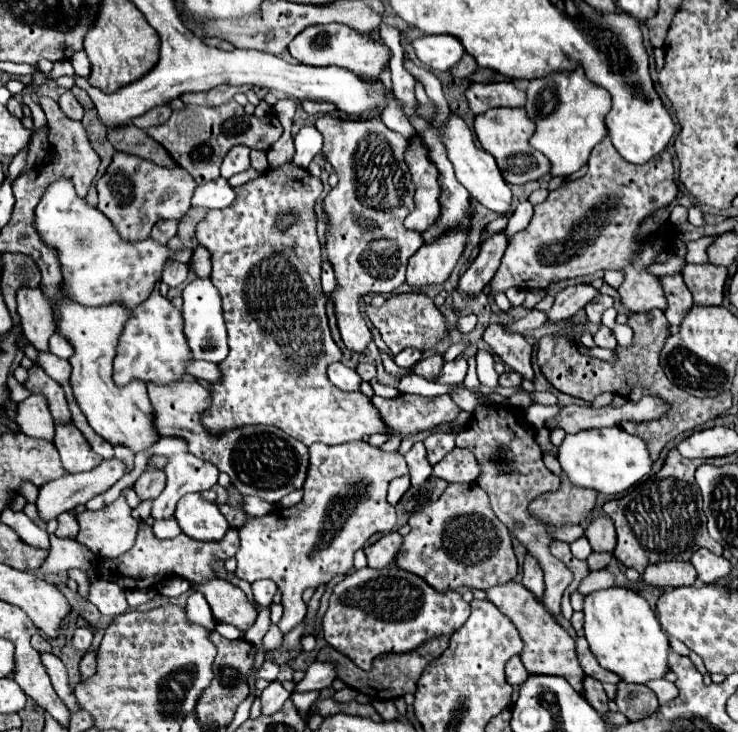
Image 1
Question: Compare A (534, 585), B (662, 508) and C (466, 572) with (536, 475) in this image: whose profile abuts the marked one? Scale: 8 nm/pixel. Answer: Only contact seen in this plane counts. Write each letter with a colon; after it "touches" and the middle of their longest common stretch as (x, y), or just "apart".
A: touches (542, 573)
B: apart
C: touches (491, 508)

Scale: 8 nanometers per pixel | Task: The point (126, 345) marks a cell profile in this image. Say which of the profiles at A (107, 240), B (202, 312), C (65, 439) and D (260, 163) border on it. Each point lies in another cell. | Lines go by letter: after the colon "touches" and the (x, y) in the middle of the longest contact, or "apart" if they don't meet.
A: touches (149, 295)
B: touches (184, 335)
C: apart
D: apart

